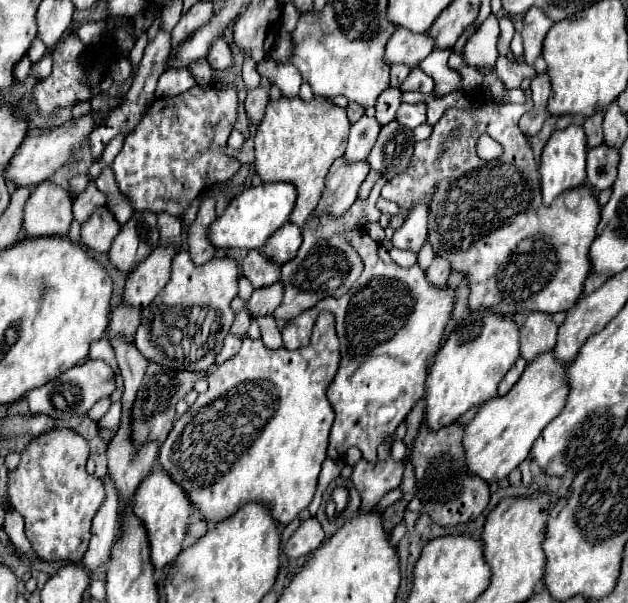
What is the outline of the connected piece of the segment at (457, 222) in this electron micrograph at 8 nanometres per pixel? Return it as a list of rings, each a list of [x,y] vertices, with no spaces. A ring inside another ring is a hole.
[[[482,93],[478,97],[480,99],[472,99],[472,109],[446,109],[442,119],[434,125],[434,133],[426,141],[414,145],[412,167],[404,175],[394,175],[382,187],[382,197],[400,205],[400,211],[390,219],[390,227],[400,227],[416,203],[428,203],[430,245],[438,257],[450,261],[454,271],[466,275],[470,283],[470,311],[484,307],[504,317],[530,311],[542,311],[550,315],[568,311],[578,301],[584,281],[590,275],[588,247],[596,237],[596,223],[600,221],[600,205],[596,195],[592,187],[582,185],[578,189],[566,191],[550,207],[546,207],[540,199],[540,189],[528,189],[530,185],[538,185],[538,179],[526,179],[526,173],[538,171],[538,165],[528,137],[518,129],[518,119],[530,105],[498,105],[490,99],[484,99]],[[456,131],[458,137],[442,149],[444,141]],[[480,135],[490,135],[504,147],[500,159],[484,161],[476,155],[476,141]]]

